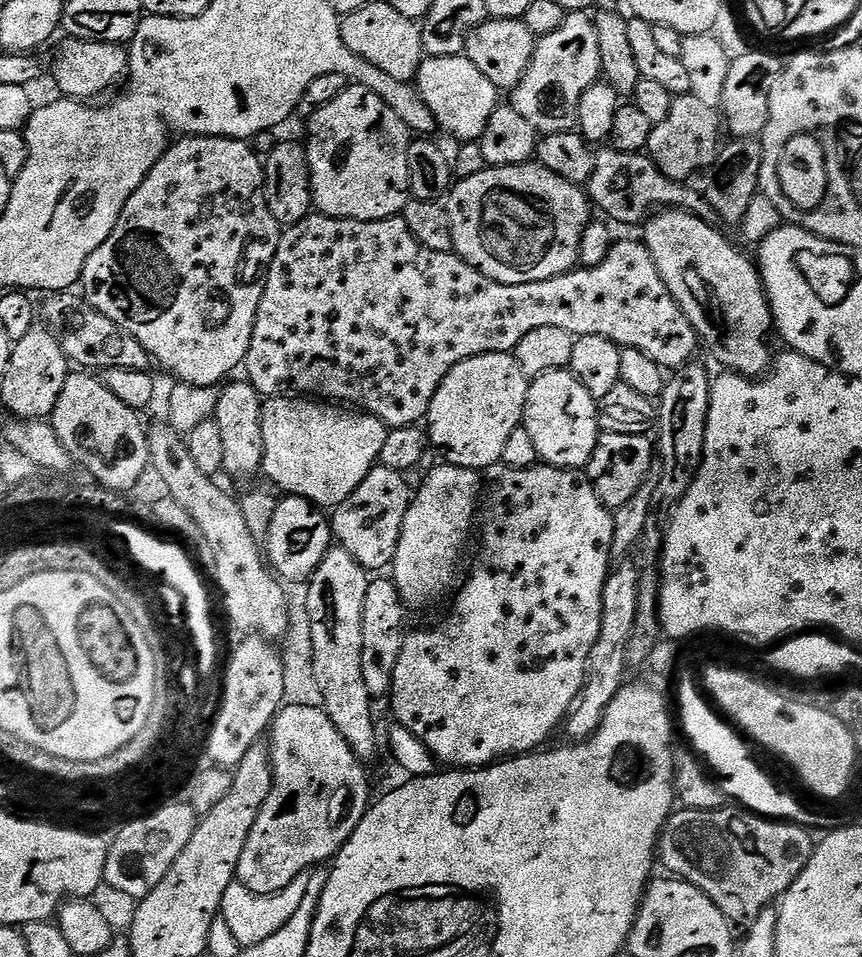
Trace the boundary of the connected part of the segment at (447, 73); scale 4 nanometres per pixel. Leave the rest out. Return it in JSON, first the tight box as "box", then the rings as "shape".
{"box":[414,55,498,142],"shape":[[[467,55],[428,56],[420,64],[414,81],[420,87],[420,96],[432,116],[456,139],[456,142],[476,142],[490,122],[490,114],[498,107],[498,89],[468,60]]]}

